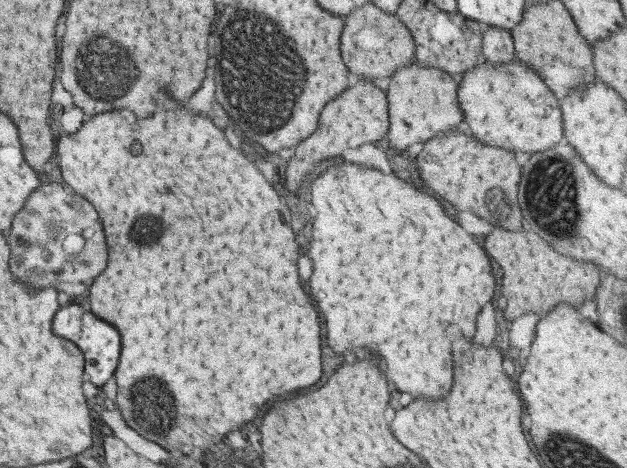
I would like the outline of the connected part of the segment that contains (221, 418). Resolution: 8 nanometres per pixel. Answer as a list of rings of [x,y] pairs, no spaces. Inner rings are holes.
[[[159,93],[159,107],[151,119],[137,119],[127,109],[95,115],[93,119],[85,121],[75,135],[61,135],[57,143],[57,155],[61,159],[63,179],[73,187],[77,195],[87,199],[97,209],[105,227],[105,237],[109,241],[107,243],[111,253],[109,257],[127,261],[129,251],[137,249],[135,245],[139,243],[135,243],[131,231],[141,217],[149,219],[155,217],[153,221],[157,221],[157,217],[163,215],[165,207],[167,213],[169,215],[173,213],[175,217],[173,223],[175,233],[169,229],[169,237],[165,237],[167,235],[165,231],[161,237],[161,225],[153,223],[153,233],[157,233],[159,241],[157,243],[145,241],[145,245],[151,251],[145,251],[147,257],[141,257],[141,261],[133,263],[133,267],[137,265],[143,267],[143,259],[151,259],[153,263],[149,265],[147,271],[151,271],[151,277],[157,277],[155,281],[159,281],[161,275],[165,275],[167,267],[165,263],[169,263],[167,259],[171,259],[173,255],[171,273],[173,269],[175,273],[181,271],[181,283],[179,283],[181,307],[169,307],[169,311],[179,311],[179,315],[175,315],[177,321],[173,323],[171,333],[163,331],[163,337],[171,337],[169,345],[171,365],[163,369],[163,381],[155,377],[149,379],[151,375],[149,369],[153,365],[153,361],[149,359],[153,357],[149,349],[157,349],[151,347],[153,343],[145,343],[145,331],[149,331],[149,321],[145,325],[135,319],[135,315],[139,315],[139,307],[121,307],[125,305],[125,301],[121,295],[123,291],[119,287],[119,267],[107,267],[95,278],[91,289],[88,290],[89,310],[97,317],[105,319],[107,323],[119,327],[123,335],[123,351],[119,367],[114,373],[115,381],[141,379],[127,391],[119,387],[119,393],[116,395],[116,403],[119,403],[117,409],[121,411],[123,419],[131,429],[135,429],[141,437],[147,437],[161,447],[170,448],[177,441],[183,441],[185,429],[191,429],[187,433],[187,441],[191,441],[195,449],[199,447],[199,443],[203,443],[201,447],[207,449],[219,443],[233,429],[253,421],[265,403],[275,401],[277,397],[283,395],[297,393],[299,389],[307,389],[321,379],[323,371],[321,371],[321,345],[319,345],[319,331],[321,331],[319,317],[307,293],[303,291],[297,275],[299,245],[295,241],[293,229],[285,223],[281,215],[283,205],[279,193],[265,181],[261,171],[239,149],[231,147],[223,131],[215,123],[211,123],[211,119],[193,115],[187,107],[179,107],[167,93]],[[203,221],[205,221],[205,237],[219,237],[219,239],[203,239]],[[187,307],[193,307],[193,313],[197,313],[197,309],[201,313],[205,311],[205,315],[187,315]],[[201,321],[207,325],[201,325],[205,329],[199,331],[195,323]]]

